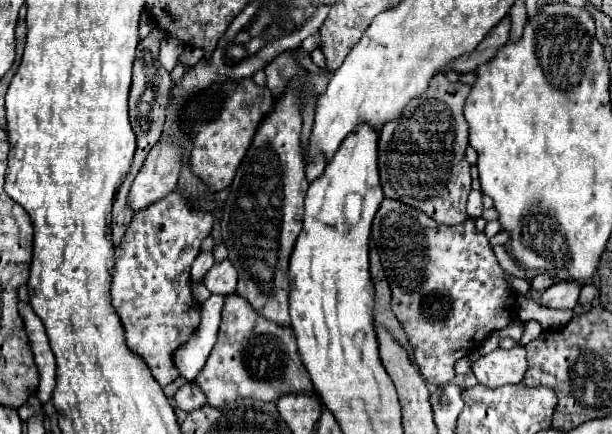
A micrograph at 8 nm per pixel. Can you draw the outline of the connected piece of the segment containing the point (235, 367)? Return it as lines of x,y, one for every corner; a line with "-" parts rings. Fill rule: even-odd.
230,294
224,302
218,342
216,342
206,366
202,368
202,374
198,374
198,378
194,382
204,390
210,406
220,406
226,400
234,400
234,398
254,398
254,400
264,400
264,402
278,400
280,396
294,392
294,386
290,382
298,382
298,384
302,382
300,390
312,390
312,382
310,382
308,374
304,374
304,366
298,356
296,338
294,338
292,328
282,328
282,326
278,328
276,324
266,322
264,318
254,314
254,310
250,310
250,306
244,298
238,298
236,294

